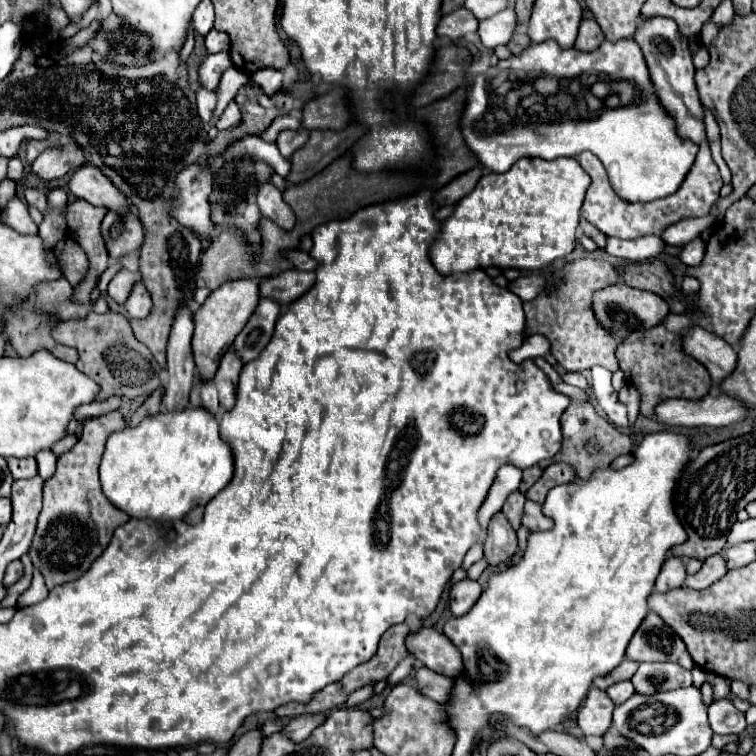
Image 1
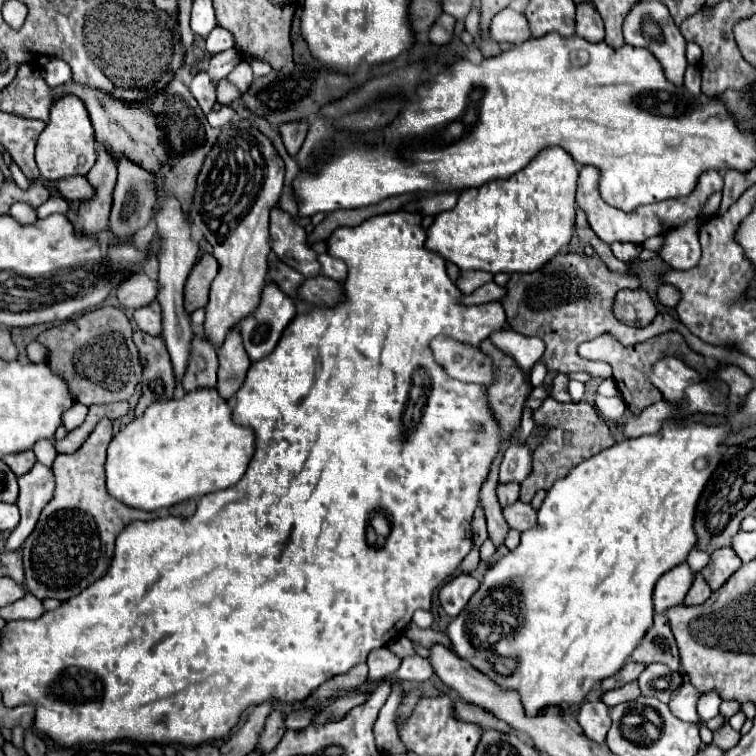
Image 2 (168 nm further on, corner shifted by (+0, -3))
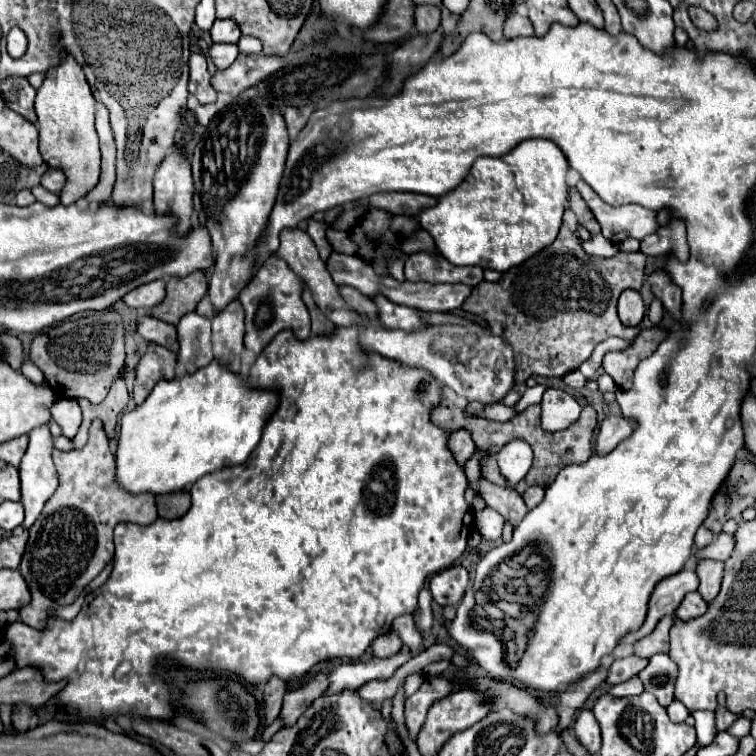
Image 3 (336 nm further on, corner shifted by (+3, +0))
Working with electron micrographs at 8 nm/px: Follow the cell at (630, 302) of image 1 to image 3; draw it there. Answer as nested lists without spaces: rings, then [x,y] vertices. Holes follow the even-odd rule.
[[[625,290],[619,298],[619,318],[625,326],[639,326],[645,316],[645,304],[637,290]]]

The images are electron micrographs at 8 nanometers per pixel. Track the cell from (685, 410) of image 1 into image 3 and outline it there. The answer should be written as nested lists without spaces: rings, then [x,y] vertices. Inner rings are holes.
[[[609,416],[601,422],[601,430],[597,436],[597,444],[595,444],[595,452],[597,454],[607,454],[609,450],[613,450],[621,440],[625,440],[627,436],[633,434],[635,430],[635,420],[625,418],[625,416]]]

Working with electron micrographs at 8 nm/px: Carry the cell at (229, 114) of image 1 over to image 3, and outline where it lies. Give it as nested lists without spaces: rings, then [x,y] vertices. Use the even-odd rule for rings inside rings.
[[[209,104],[209,106],[199,106],[199,108],[195,110],[195,116],[197,116],[199,124],[204,127],[209,126],[209,122],[211,122],[211,118],[213,118],[215,114],[217,114],[217,106],[215,106],[215,104]]]

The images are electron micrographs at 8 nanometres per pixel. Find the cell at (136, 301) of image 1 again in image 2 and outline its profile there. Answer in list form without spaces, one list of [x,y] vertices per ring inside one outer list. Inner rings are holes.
[[[150,303],[148,307],[136,309],[134,311],[134,321],[138,323],[138,329],[152,335],[160,337],[162,335],[162,309],[158,303]]]

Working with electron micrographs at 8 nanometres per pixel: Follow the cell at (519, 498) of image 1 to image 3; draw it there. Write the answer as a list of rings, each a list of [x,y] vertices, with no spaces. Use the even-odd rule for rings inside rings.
[[[489,456],[489,458],[485,458],[481,466],[483,466],[483,478],[485,478],[485,480],[489,480],[491,484],[503,486],[503,488],[507,488],[507,486],[509,486],[507,478],[505,478],[505,476],[499,472],[499,466],[497,466],[497,460],[495,460],[495,456]]]

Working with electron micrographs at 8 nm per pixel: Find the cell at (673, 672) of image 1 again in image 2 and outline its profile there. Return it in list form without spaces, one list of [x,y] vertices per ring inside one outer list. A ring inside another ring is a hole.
[[[652,663],[642,671],[642,675],[638,677],[638,683],[640,683],[642,695],[656,697],[662,703],[670,703],[670,699],[682,687],[684,679],[680,673],[670,671],[670,667],[666,667],[664,663]]]

